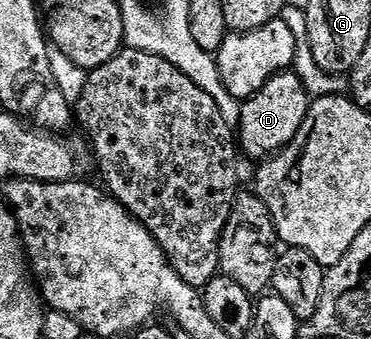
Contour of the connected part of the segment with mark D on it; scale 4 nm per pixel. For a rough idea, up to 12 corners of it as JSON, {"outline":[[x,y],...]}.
{"outline":[[292,70],[241,103],[238,148],[263,162],[302,130],[310,88]]}

